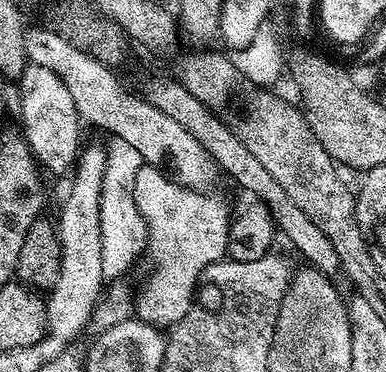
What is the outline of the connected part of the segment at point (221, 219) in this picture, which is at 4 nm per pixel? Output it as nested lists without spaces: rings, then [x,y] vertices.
[[[141,164],[138,168],[137,175],[135,176],[133,190],[134,204],[137,206],[137,211],[139,211],[143,216],[143,220],[145,221],[145,229],[147,231],[143,254],[144,257],[149,257],[149,262],[151,265],[153,265],[153,271],[150,272],[149,279],[147,279],[145,282],[145,287],[143,287],[142,290],[138,292],[138,294],[136,291],[135,314],[136,317],[140,319],[140,321],[146,322],[151,326],[156,326],[158,328],[172,328],[176,326],[179,320],[183,320],[183,316],[189,310],[189,306],[193,302],[193,295],[196,291],[197,283],[201,280],[201,271],[206,270],[206,268],[208,268],[211,263],[222,261],[222,259],[226,257],[227,251],[229,249],[229,228],[231,225],[231,213],[229,214],[228,208],[225,207],[219,199],[212,198],[212,193],[189,189],[188,187],[181,185],[178,181],[170,180],[169,178],[168,182],[168,180],[165,179],[159,171],[161,170],[158,169],[156,165]]]

